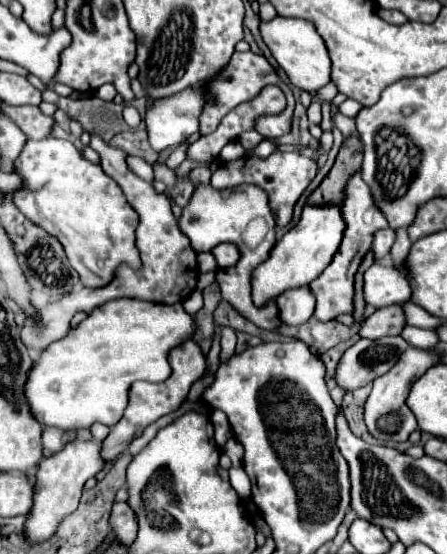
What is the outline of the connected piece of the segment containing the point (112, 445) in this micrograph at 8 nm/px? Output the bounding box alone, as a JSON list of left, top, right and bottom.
[102,341,206,461]

